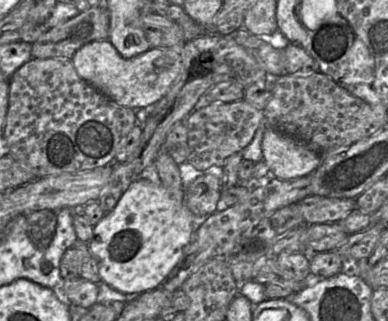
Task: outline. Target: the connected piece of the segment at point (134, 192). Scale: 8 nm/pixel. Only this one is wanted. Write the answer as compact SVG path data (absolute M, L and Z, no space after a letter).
M147 178L130 183L115 208L106 213L93 227L93 236L88 242L89 250L98 264L101 280L114 289L128 294L142 294L162 287L163 281L180 261L185 248L195 231L196 216L183 201L178 201L162 185L156 185Z

